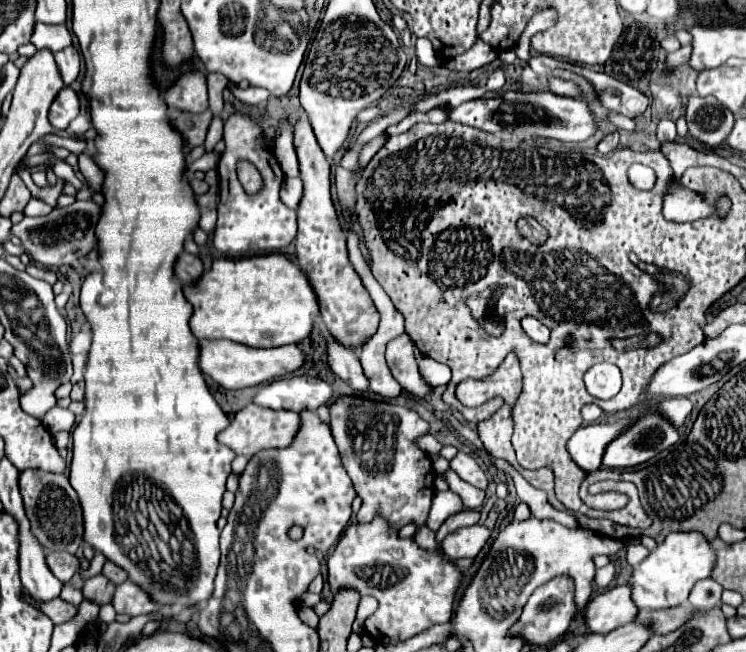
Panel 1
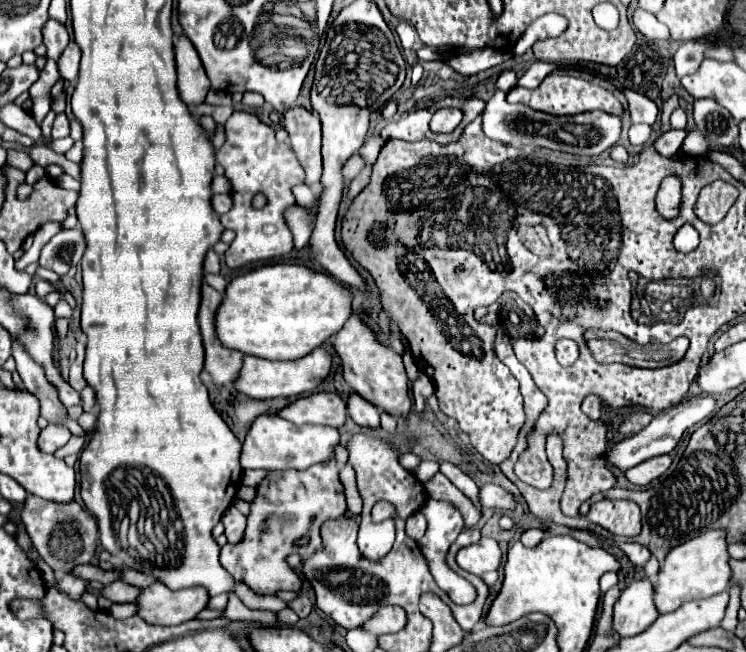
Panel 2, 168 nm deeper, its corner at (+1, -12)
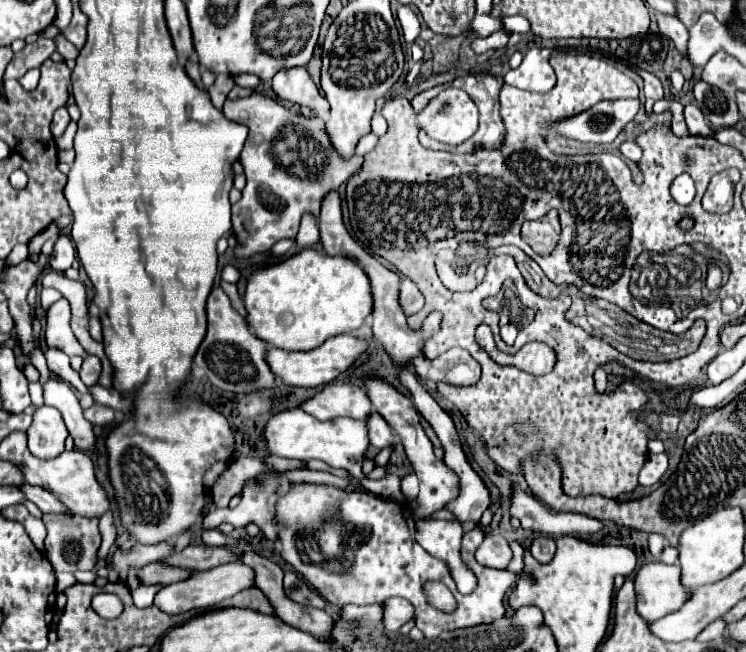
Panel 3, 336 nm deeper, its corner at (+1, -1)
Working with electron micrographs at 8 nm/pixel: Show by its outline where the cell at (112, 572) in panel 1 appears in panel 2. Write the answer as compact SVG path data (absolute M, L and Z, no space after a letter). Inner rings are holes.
M123 568L121 570L121 580L127 582L127 584L131 584L131 586L135 586L135 588L147 588L149 584L155 582L151 576L145 576L145 574L135 572L131 568Z

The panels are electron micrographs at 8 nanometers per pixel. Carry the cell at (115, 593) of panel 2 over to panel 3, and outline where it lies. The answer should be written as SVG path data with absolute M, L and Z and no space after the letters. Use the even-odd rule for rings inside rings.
M149 563L141 569L139 577L145 585L169 585L169 583L177 583L183 581L185 577L191 575L191 569L183 569L183 567L175 567L169 563Z

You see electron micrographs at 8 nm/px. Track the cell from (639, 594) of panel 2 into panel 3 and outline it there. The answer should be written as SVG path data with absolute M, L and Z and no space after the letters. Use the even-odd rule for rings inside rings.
M651 561L637 571L637 611L645 621L653 623L689 601L691 589L681 585L679 569L679 565Z

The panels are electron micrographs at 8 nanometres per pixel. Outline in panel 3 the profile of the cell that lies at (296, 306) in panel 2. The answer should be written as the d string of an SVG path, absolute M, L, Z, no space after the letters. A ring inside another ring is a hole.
M301 249L287 261L257 269L245 289L247 325L273 347L309 351L329 337L359 329L373 313L373 295L367 273L349 257L327 255L319 249Z

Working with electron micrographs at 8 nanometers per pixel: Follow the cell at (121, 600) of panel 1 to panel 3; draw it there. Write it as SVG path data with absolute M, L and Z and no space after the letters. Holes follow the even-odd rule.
M227 563L227 565L219 565L207 571L195 571L189 579L173 583L173 585L165 585L157 595L155 595L155 605L161 611L167 613L185 613L197 607L211 607L217 605L229 597L233 597L235 593L251 587L255 583L255 573L249 565L245 563Z

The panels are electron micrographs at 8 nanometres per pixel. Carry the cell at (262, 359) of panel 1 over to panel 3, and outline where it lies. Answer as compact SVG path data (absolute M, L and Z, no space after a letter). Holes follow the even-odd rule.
M343 333L337 337L331 337L329 341L325 341L321 347L311 349L311 351L283 351L283 349L269 349L267 351L267 363L271 367L271 371L285 381L287 385L293 387L321 387L331 383L333 379L337 379L341 373L349 371L355 361L367 351L367 341L359 339L351 333Z

